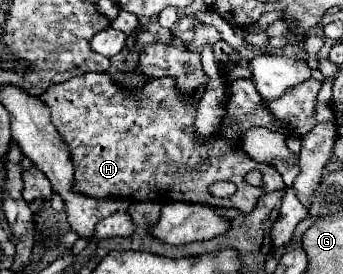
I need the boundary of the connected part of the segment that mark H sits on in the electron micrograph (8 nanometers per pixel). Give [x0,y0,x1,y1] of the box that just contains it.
[39,73,285,213]

